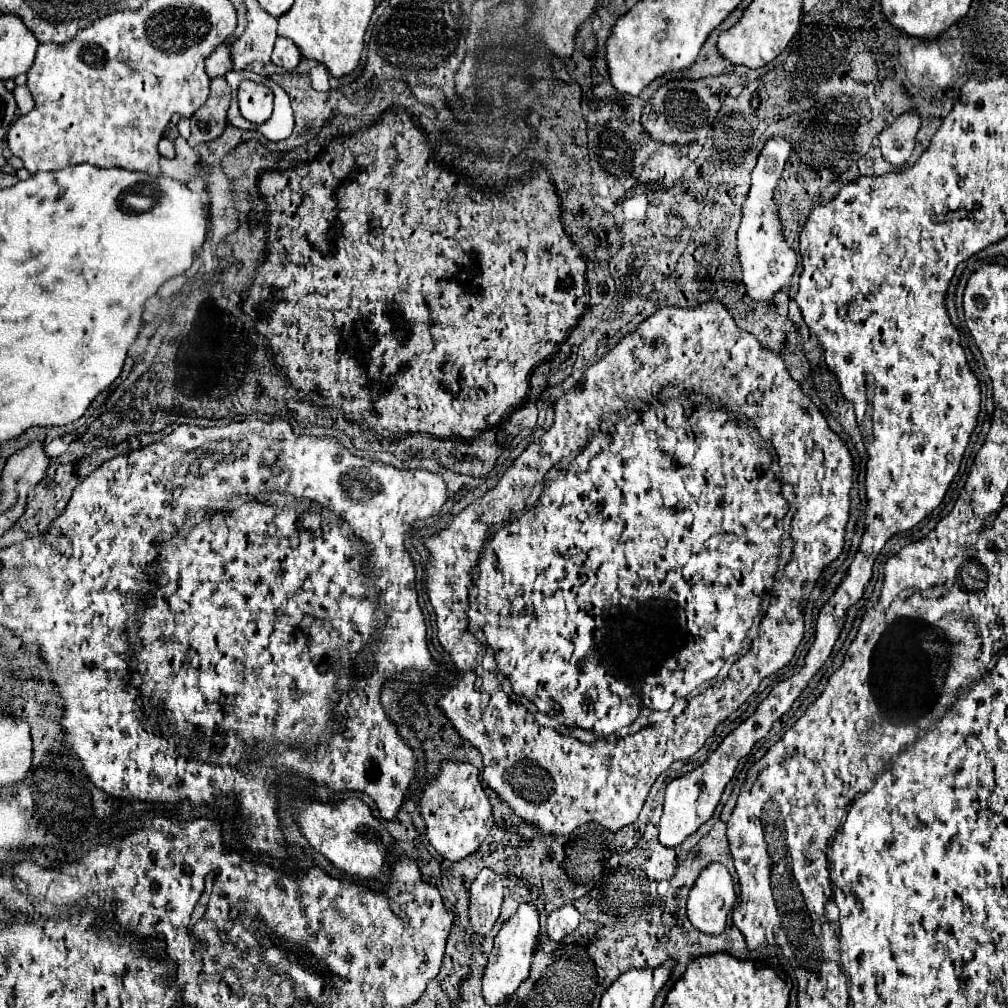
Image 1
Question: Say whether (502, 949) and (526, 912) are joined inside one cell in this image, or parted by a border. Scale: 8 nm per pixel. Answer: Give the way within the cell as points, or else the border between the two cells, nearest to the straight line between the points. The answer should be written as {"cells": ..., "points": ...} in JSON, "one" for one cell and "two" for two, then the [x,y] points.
{"cells":"one","points":[[514,939]]}

